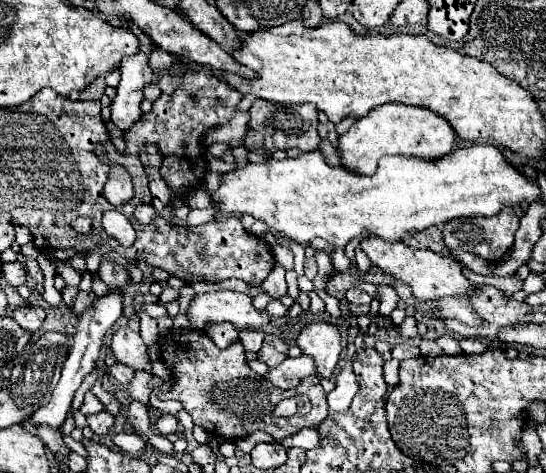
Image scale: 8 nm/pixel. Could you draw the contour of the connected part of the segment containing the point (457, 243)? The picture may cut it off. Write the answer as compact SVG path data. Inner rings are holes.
M507 207L507 211L501 211L499 215L493 217L479 217L479 219L453 219L451 223L445 223L441 227L445 245L449 249L461 249L461 251L471 251L479 255L481 259L495 263L499 261L511 247L513 247L513 233L519 227L519 217L515 215L513 209Z

